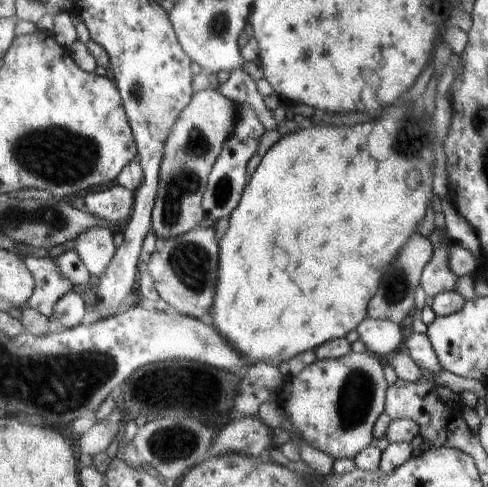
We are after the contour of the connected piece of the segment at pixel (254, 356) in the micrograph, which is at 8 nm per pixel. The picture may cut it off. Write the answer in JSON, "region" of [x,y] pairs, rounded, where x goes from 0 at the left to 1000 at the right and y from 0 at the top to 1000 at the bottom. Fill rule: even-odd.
{"region":[[[865,201],[848,209],[844,203],[824,205],[807,214],[799,226],[783,230],[770,246],[734,255],[734,259],[672,259],[648,255],[639,263],[611,267],[602,275],[586,275],[535,320],[535,335],[510,363],[508,378],[494,398],[490,421],[469,444],[471,462],[461,485],[449,495],[449,536],[445,550],[445,581],[436,616],[436,641],[430,655],[445,684],[465,698],[516,752],[520,745],[545,743],[570,749],[588,743],[607,727],[625,719],[645,717],[674,698],[707,692],[717,678],[732,678],[732,669],[752,651],[752,624],[773,604],[779,577],[789,565],[793,546],[801,544],[828,509],[836,491],[861,468],[861,460],[877,419],[885,411],[885,345],[889,337],[889,296],[893,296],[893,267],[887,259],[887,234],[871,226]],[[754,287],[779,287],[779,308],[795,308],[787,329],[770,329],[758,320]]]}

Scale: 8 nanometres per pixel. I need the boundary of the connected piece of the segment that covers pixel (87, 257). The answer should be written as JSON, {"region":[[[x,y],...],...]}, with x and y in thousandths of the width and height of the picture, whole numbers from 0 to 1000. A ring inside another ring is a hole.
{"region":[[[213,464],[186,468],[156,491],[152,513],[189,567],[203,573],[230,538],[238,517],[236,472]]]}

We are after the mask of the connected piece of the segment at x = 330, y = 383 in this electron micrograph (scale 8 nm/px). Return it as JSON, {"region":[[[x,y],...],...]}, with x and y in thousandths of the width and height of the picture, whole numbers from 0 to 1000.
{"region":[[[719,719],[695,737],[650,735],[615,768],[582,772],[568,825],[609,891],[635,916],[684,945],[721,945],[762,908],[768,867],[789,846],[795,795],[775,729],[754,719],[740,725]]]}

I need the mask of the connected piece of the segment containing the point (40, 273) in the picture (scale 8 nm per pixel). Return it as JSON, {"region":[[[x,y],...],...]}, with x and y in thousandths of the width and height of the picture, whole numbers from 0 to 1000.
{"region":[[[59,528],[51,530],[51,540],[72,575],[68,602],[53,616],[53,628],[105,657],[111,626],[150,587],[115,559],[113,530]]]}

